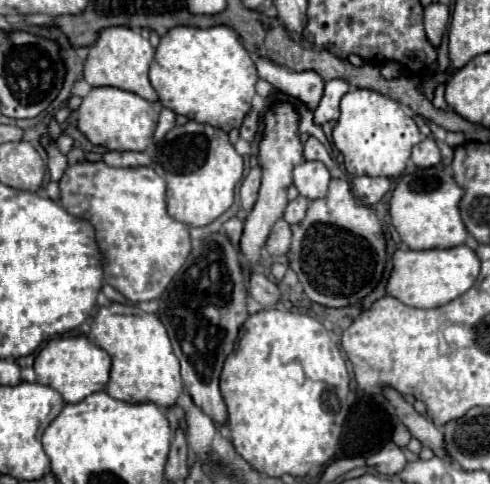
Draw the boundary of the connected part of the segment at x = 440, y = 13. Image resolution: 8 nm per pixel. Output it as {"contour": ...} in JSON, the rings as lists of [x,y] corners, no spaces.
{"contour":[[[432,3],[432,5],[428,5],[424,9],[424,31],[426,31],[428,41],[436,49],[440,47],[442,35],[444,35],[446,27],[448,27],[448,17],[450,17],[450,11],[442,3]]]}

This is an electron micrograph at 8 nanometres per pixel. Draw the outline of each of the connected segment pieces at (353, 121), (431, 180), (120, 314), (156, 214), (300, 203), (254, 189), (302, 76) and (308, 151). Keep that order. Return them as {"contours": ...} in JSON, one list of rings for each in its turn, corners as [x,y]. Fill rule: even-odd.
{"contours":[[[[352,89],[342,97],[340,119],[334,127],[334,145],[344,155],[348,175],[368,177],[400,177],[410,159],[410,151],[422,141],[414,117],[398,101],[372,91]]],[[[442,165],[416,169],[410,175],[402,175],[392,193],[392,225],[410,249],[448,249],[452,245],[462,245],[468,237],[458,207],[462,195],[464,191],[454,183],[452,175]]],[[[110,303],[98,307],[92,317],[88,339],[104,349],[112,357],[110,379],[106,383],[106,393],[128,403],[154,401],[160,407],[170,407],[182,393],[180,365],[172,353],[168,333],[156,313],[146,313],[138,305],[130,303]]],[[[80,161],[66,167],[60,179],[60,193],[60,205],[70,215],[92,223],[104,259],[104,281],[132,303],[160,297],[190,253],[188,227],[166,213],[166,181],[152,167],[108,167],[104,161]]],[[[298,195],[294,201],[290,201],[290,203],[288,203],[286,213],[284,213],[284,219],[286,219],[290,225],[300,223],[300,221],[304,219],[304,215],[306,215],[306,209],[308,209],[308,199]]],[[[252,167],[250,173],[244,177],[242,185],[240,185],[240,203],[246,211],[252,209],[252,205],[256,203],[258,197],[258,189],[260,189],[260,177],[262,177],[262,169],[260,167]]],[[[262,57],[256,59],[256,69],[262,79],[278,87],[288,97],[294,97],[302,101],[308,109],[316,109],[322,97],[324,81],[318,73],[304,71],[304,73],[292,73],[290,69],[284,69],[282,65],[272,65],[272,61],[264,61]]],[[[308,137],[308,141],[304,143],[304,159],[310,161],[310,159],[318,159],[322,161],[326,167],[332,167],[332,159],[330,159],[330,153],[328,149],[316,139],[316,137]]]]}

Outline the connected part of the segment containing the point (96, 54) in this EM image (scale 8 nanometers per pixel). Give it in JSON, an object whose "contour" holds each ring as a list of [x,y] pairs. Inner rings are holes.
{"contour":[[[108,27],[102,29],[96,37],[96,43],[90,47],[88,59],[84,63],[84,79],[92,87],[118,87],[128,89],[132,93],[140,93],[140,97],[148,97],[148,101],[156,101],[156,91],[148,81],[148,67],[154,59],[152,45],[130,27]]]}

